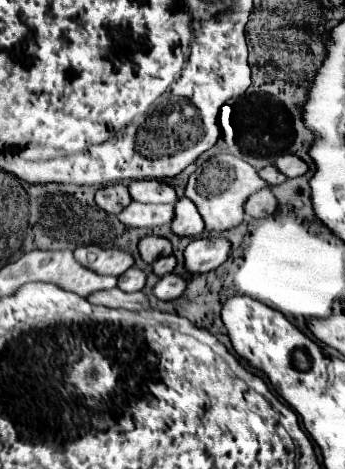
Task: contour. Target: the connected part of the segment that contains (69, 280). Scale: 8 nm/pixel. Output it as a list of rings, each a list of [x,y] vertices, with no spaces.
[[[31,251],[31,253],[25,253],[19,259],[19,287],[25,283],[31,283],[31,281],[53,283],[53,285],[59,285],[61,289],[73,291],[77,295],[89,295],[93,291],[113,289],[117,285],[117,277],[97,275],[97,273],[77,265],[71,251]]]

